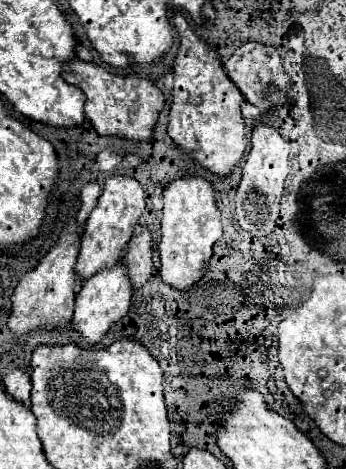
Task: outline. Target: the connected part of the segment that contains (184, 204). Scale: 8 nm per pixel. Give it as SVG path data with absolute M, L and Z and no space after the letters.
M184 175L168 183L162 209L162 239L160 239L160 275L166 283L184 291L192 287L212 255L212 245L222 237L220 211L216 207L216 189L200 175Z

